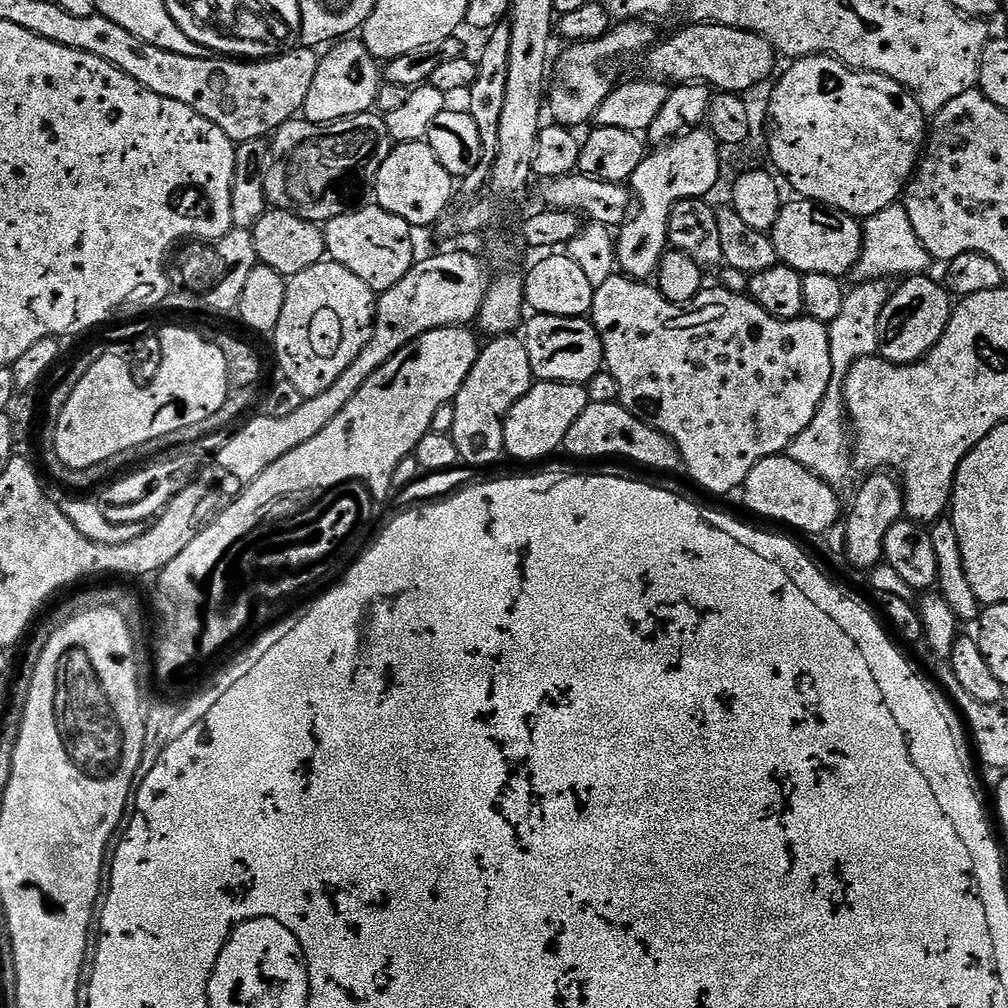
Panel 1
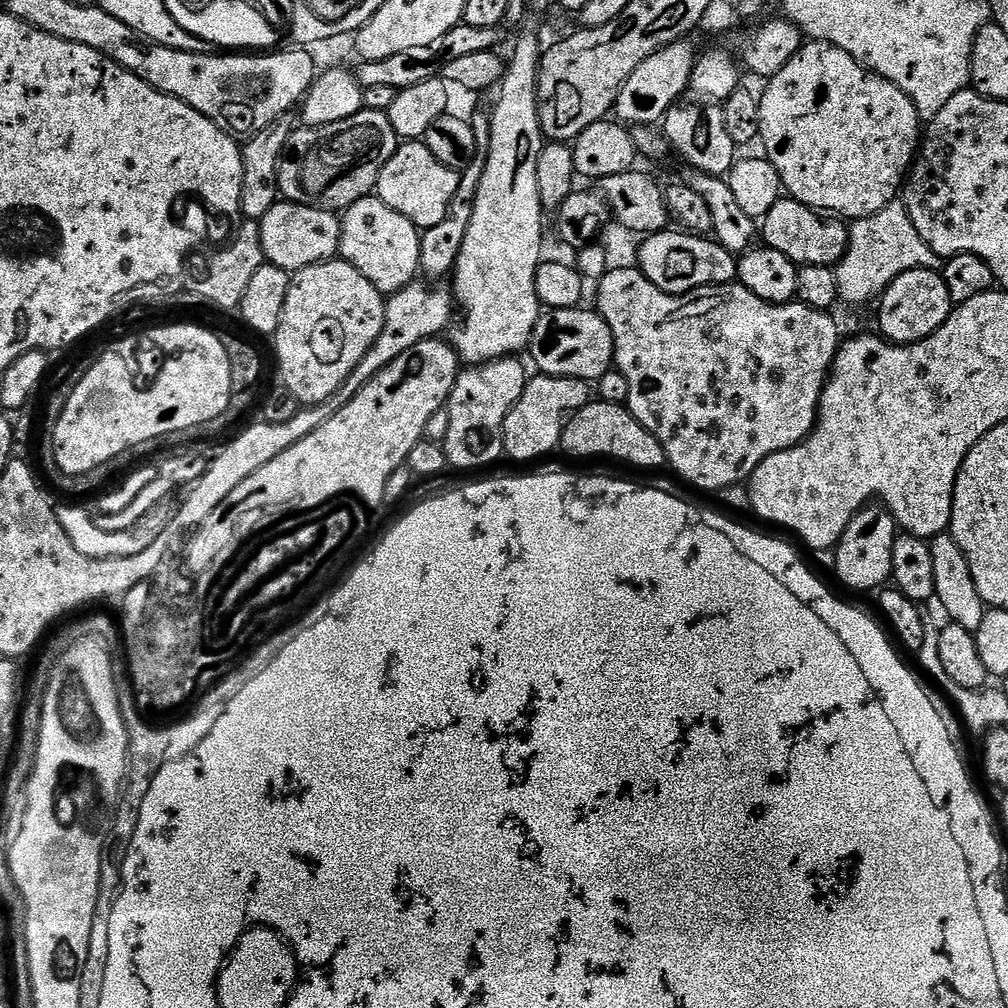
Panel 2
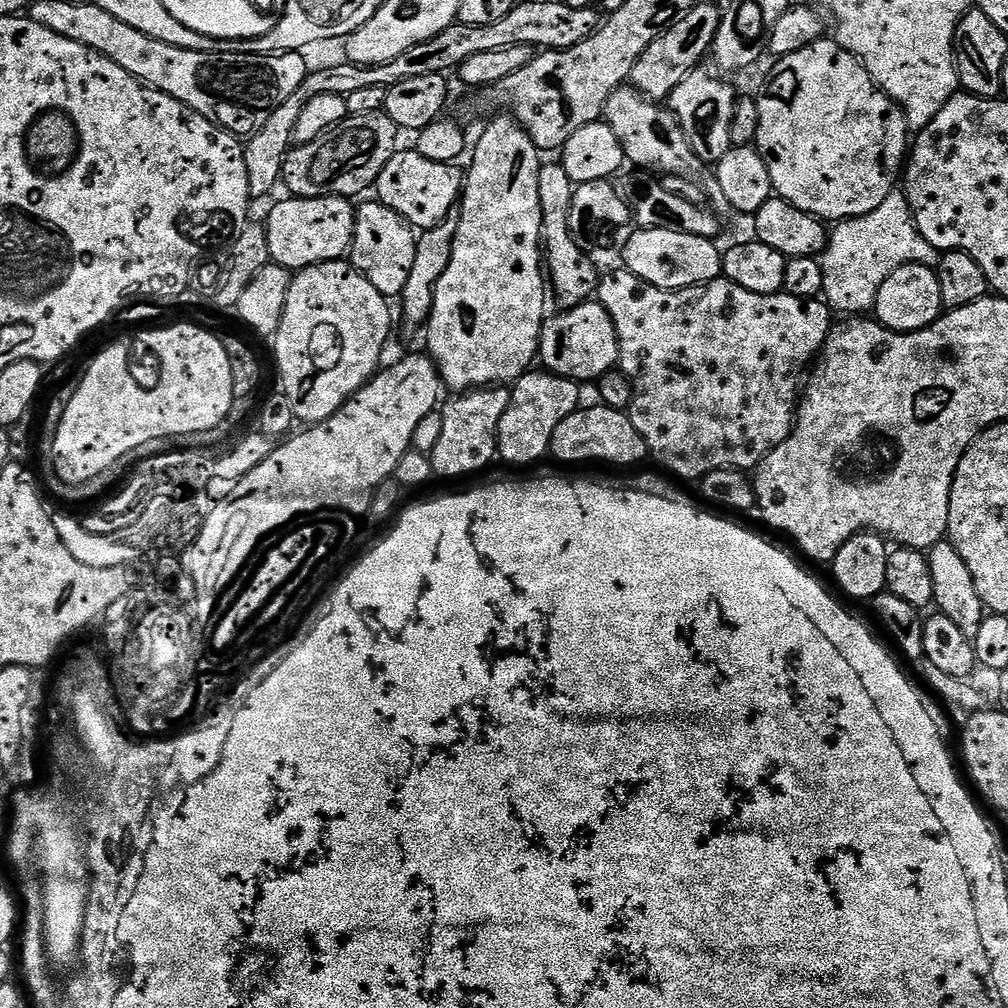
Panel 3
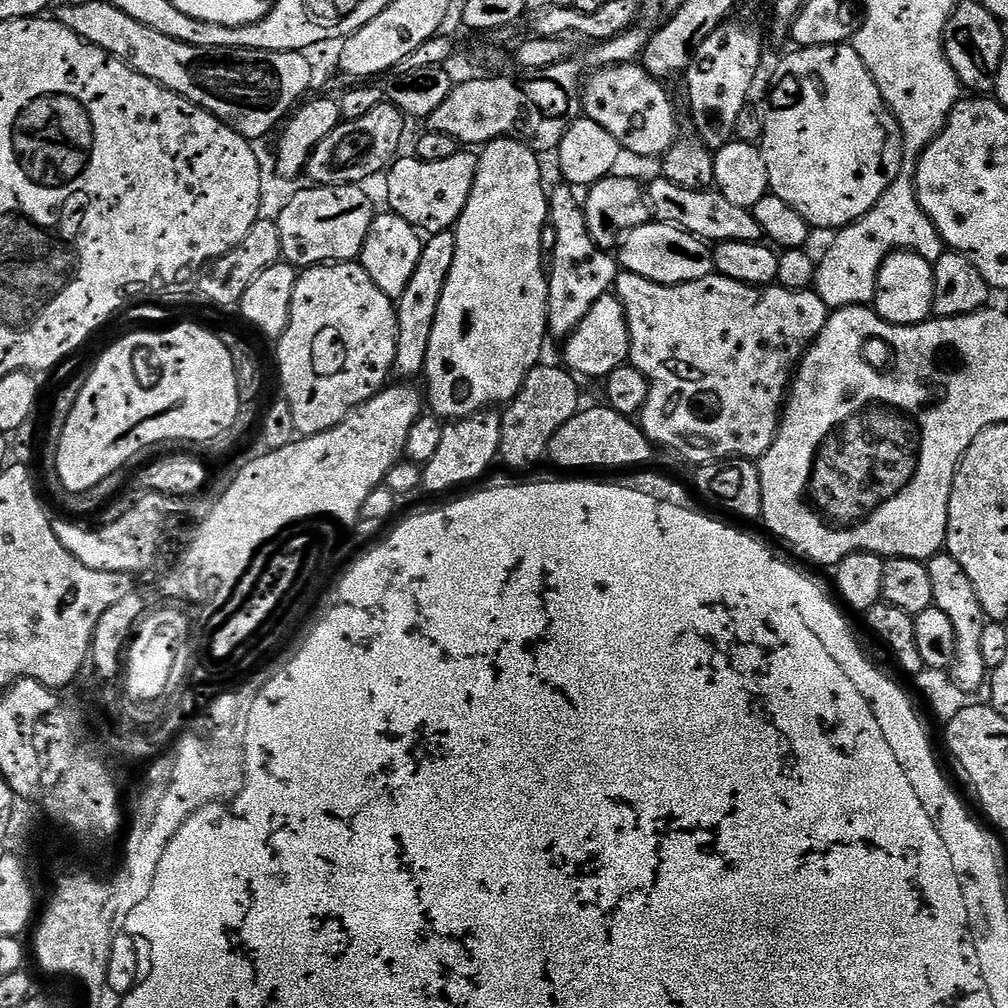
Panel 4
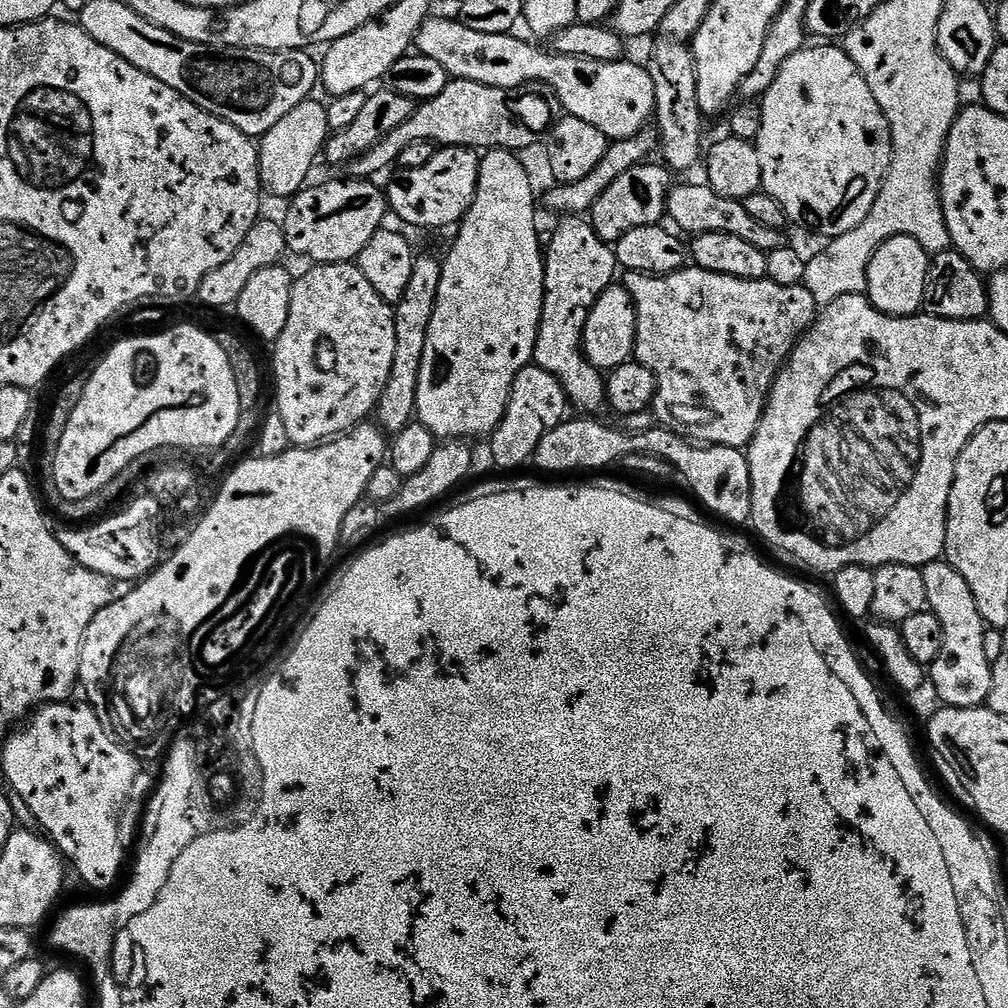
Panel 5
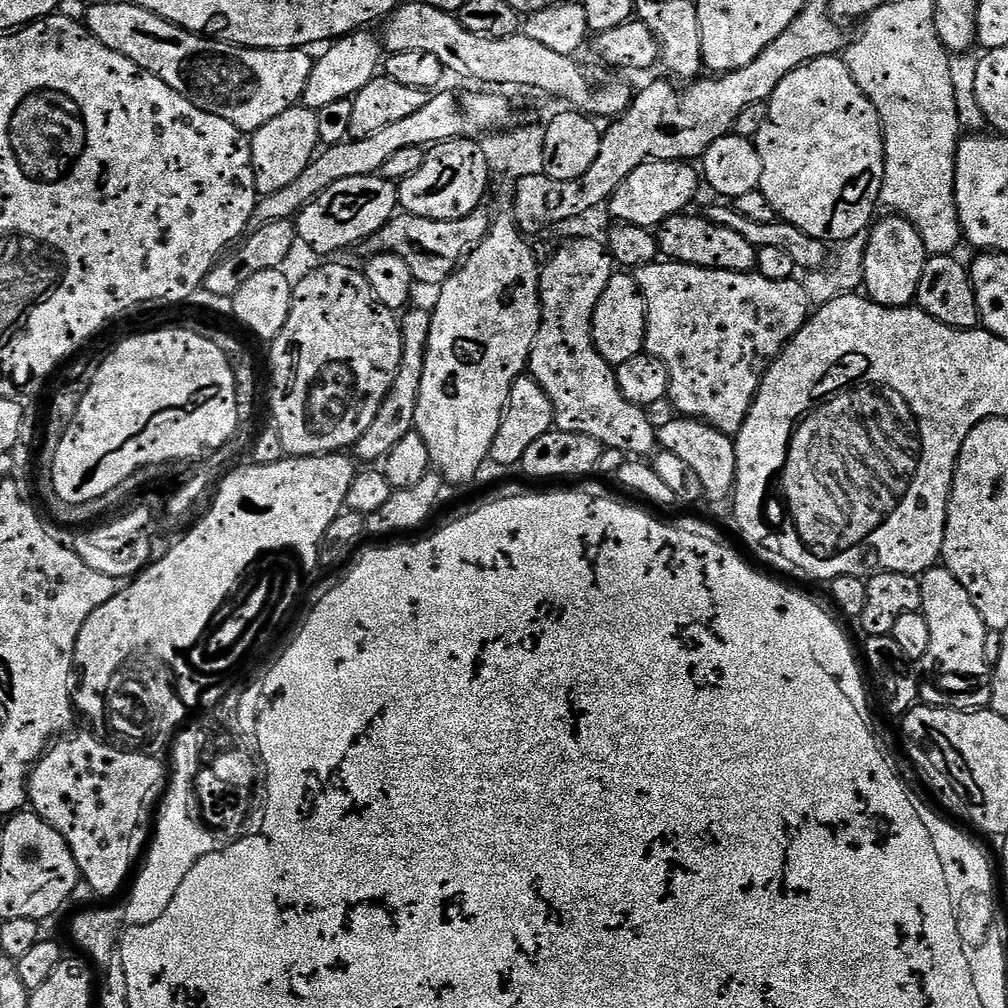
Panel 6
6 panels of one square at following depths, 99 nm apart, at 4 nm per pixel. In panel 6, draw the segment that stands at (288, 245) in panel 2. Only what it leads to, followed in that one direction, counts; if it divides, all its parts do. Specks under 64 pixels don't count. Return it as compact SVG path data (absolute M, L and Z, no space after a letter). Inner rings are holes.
M377 174L374 176L363 176L362 178L342 178L342 182L334 182L325 190L317 200L311 200L309 204L295 217L296 234L301 245L313 248L320 258L328 258L331 252L340 252L351 244L363 245L382 226L386 226L389 220L398 212L398 188L393 181L384 179Z

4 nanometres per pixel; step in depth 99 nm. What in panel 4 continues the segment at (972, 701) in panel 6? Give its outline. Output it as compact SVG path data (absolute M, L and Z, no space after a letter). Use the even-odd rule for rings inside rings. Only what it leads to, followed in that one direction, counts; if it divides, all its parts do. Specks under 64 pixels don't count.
M937 554L926 562L930 570L930 587L934 590L932 603L946 618L950 618L954 626L956 639L956 661L952 664L950 675L956 685L966 693L975 693L975 688L985 687L986 669L982 662L982 630L986 617L978 602L978 594L974 594L974 586L970 586L970 578L966 578L966 570L958 566L953 556ZM985 675L985 676L984 676Z

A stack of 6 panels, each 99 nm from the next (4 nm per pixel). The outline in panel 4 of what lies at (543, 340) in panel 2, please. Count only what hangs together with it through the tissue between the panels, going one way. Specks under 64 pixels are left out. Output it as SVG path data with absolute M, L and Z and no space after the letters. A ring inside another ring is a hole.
M614 294L598 298L590 312L582 318L582 322L572 332L572 335L563 341L564 360L569 372L577 377L609 376L618 366L629 363L630 330L626 322L626 314L622 302Z

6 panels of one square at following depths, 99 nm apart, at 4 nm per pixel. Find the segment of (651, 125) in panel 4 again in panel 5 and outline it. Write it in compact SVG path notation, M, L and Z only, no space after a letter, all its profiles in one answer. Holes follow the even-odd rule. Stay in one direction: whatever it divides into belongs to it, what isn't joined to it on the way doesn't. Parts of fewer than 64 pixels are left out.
M437 14L429 15L428 19L425 20L422 27L418 30L416 35L416 43L414 45L415 51L419 55L425 56L426 58L434 58L434 62L438 62L438 66L442 66L442 70L448 72L449 77L458 80L469 80L470 82L482 82L486 86L494 86L495 88L521 88L524 84L539 84L549 89L558 101L559 107L563 109L565 113L574 118L582 118L582 122L587 122L588 125L594 126L594 130L598 130L602 133L609 142L615 142L617 140L629 140L634 138L639 132L645 131L649 127L650 121L653 119L656 110L656 99L654 98L654 82L650 78L647 67L643 63L631 64L628 58L622 60L615 60L614 62L594 62L590 58L574 58L573 56L557 56L555 52L551 50L545 50L543 52L540 47L535 43L527 44L524 40L519 40L516 34L509 34L503 32L502 34L482 34L478 30L470 30L470 26L460 23L459 19L452 18L447 20L444 16L436 16Z

